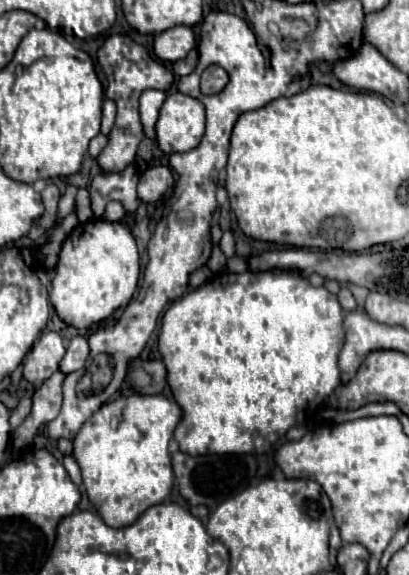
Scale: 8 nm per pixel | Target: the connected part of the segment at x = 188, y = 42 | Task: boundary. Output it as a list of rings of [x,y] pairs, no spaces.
[[[170,27],[154,37],[154,53],[162,61],[178,61],[184,59],[186,53],[196,47],[196,37],[190,27]]]

